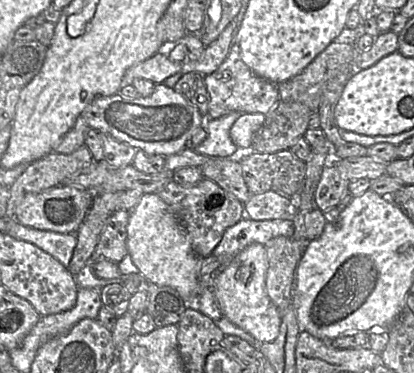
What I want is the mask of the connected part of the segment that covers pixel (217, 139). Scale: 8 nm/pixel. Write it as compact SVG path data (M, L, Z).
M233 111L218 119L205 117L206 139L194 151L209 157L237 157L240 149L230 137L230 130L242 113Z

